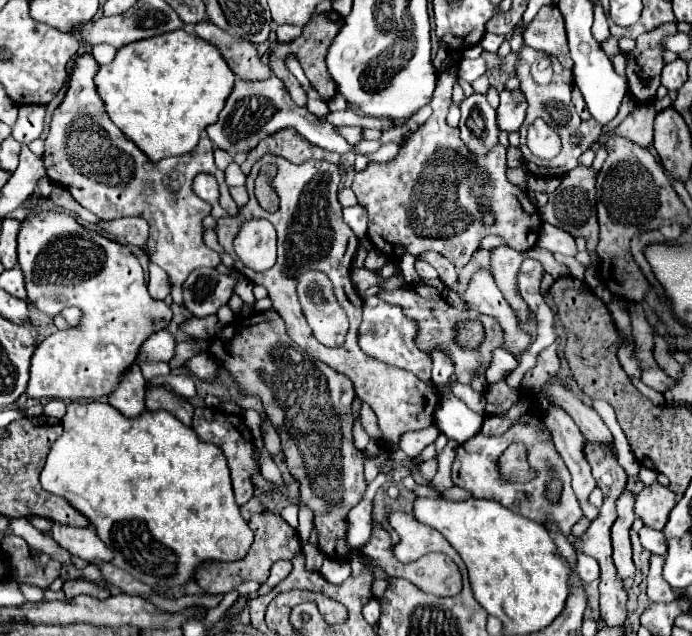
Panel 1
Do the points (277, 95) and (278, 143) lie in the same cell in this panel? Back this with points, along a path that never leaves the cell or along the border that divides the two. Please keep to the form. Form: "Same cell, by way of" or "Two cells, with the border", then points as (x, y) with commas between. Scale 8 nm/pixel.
Two cells, with the border (247, 151), (253, 150), (260, 140), (270, 137), (270, 134), (278, 133), (283, 129), (294, 129), (313, 145), (341, 155)

